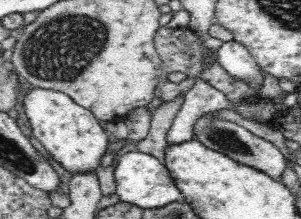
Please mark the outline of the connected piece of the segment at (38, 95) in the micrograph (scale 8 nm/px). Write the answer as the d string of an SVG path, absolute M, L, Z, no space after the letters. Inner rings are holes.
M37 87L25 95L23 106L31 123L32 134L59 165L72 175L96 173L97 168L101 167L101 159L108 152L111 139L90 110L79 106L63 92Z

